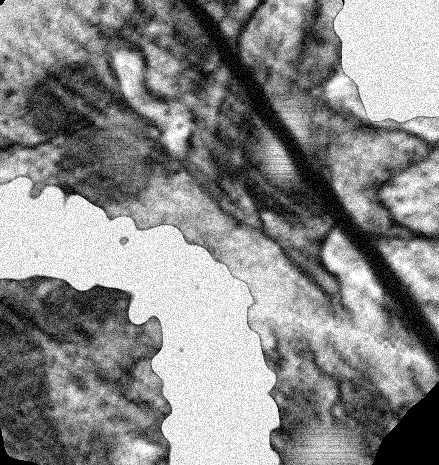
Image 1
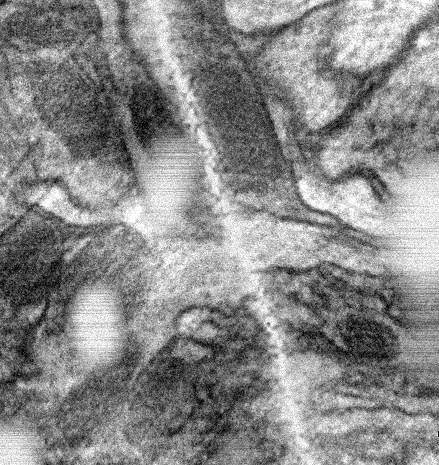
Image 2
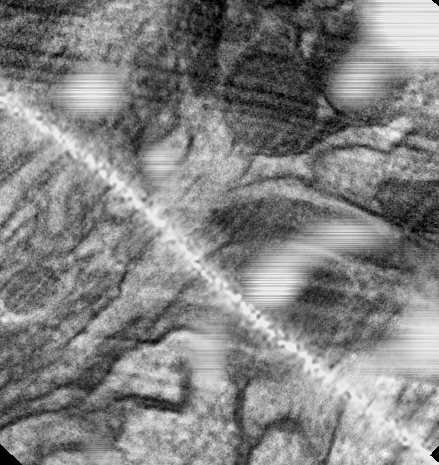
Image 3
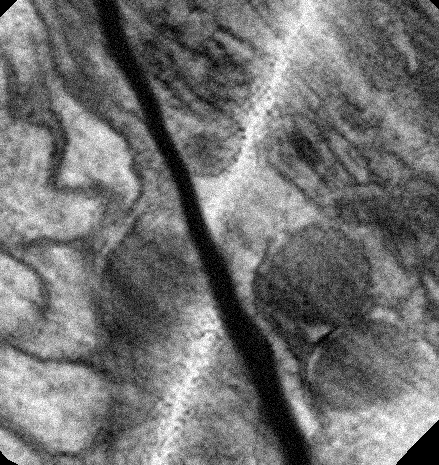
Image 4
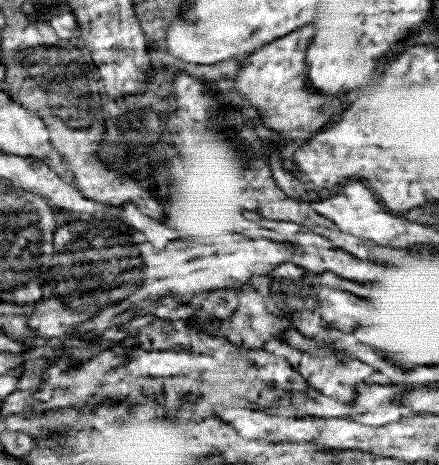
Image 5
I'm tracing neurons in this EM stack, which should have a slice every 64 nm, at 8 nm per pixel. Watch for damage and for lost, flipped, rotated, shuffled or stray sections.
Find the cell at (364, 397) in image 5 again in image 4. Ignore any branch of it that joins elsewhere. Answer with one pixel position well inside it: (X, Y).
(196, 28)

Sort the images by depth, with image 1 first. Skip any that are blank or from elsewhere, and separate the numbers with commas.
1, 2, 3, 4, 5

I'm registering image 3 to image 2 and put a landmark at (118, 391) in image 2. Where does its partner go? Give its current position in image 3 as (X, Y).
(183, 33)

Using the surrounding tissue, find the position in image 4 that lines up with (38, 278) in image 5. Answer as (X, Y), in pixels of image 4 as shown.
(364, 318)

